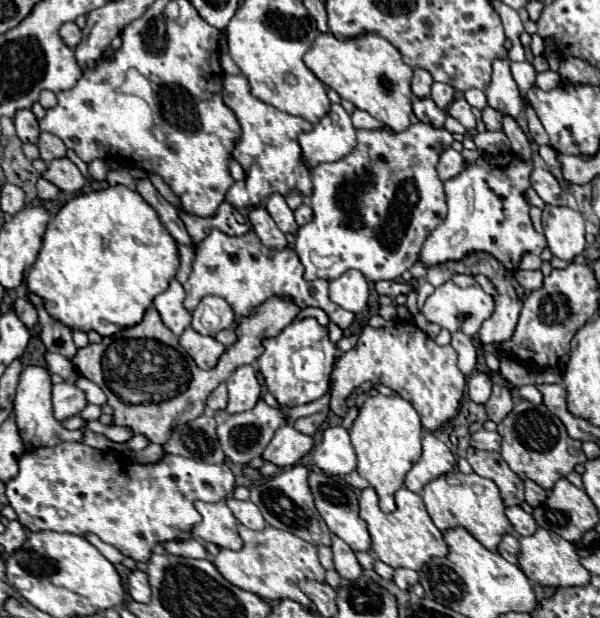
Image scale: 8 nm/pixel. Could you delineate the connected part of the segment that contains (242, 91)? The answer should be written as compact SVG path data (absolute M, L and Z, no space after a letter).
M224 76L224 90L222 90L224 104L236 114L238 124L242 128L240 142L234 146L232 156L240 162L246 172L246 178L236 181L228 190L225 201L236 208L250 208L264 202L270 194L280 192L282 196L288 190L298 188L304 196L310 196L312 182L310 182L310 168L300 162L300 146L296 136L306 130L308 120L300 116L292 116L288 112L276 110L274 106L258 100L250 92L250 84L244 76Z

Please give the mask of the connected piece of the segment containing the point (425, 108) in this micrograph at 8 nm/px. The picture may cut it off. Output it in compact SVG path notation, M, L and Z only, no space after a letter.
M426 96L426 98L414 98L412 108L414 108L414 114L418 116L418 120L424 120L426 124L432 124L436 128L444 126L446 112L442 108L438 108L436 102L430 96Z

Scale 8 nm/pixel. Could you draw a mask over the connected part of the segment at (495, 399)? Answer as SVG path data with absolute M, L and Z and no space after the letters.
M492 388L492 396L484 404L484 408L486 408L486 414L492 422L498 424L500 420L504 420L504 416L514 408L510 390L508 388Z

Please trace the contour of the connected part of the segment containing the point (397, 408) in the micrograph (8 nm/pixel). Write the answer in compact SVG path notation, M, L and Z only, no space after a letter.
M370 396L364 406L360 408L358 418L354 420L350 428L352 444L358 456L358 474L370 482L370 486L376 490L380 500L382 512L392 512L396 508L394 504L394 492L402 486L406 472L412 468L412 464L422 454L422 424L420 416L414 410L414 406L400 398L400 396Z

